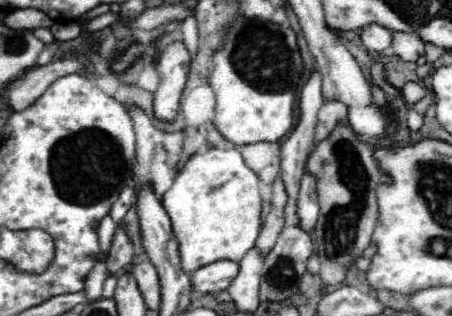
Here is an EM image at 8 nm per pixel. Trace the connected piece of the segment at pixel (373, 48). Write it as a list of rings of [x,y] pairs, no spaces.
[[[370,24],[362,30],[362,44],[368,52],[388,52],[392,46],[392,32],[380,24]]]

